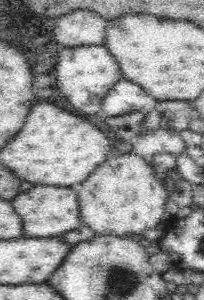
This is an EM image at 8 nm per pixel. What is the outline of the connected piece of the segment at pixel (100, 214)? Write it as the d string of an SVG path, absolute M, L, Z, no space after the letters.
M133 152L119 153L119 156L106 158L90 175L76 188L81 221L91 228L95 235L114 235L129 237L141 234L146 230L161 224L161 215L165 210L168 190L162 180L155 177L149 161Z

